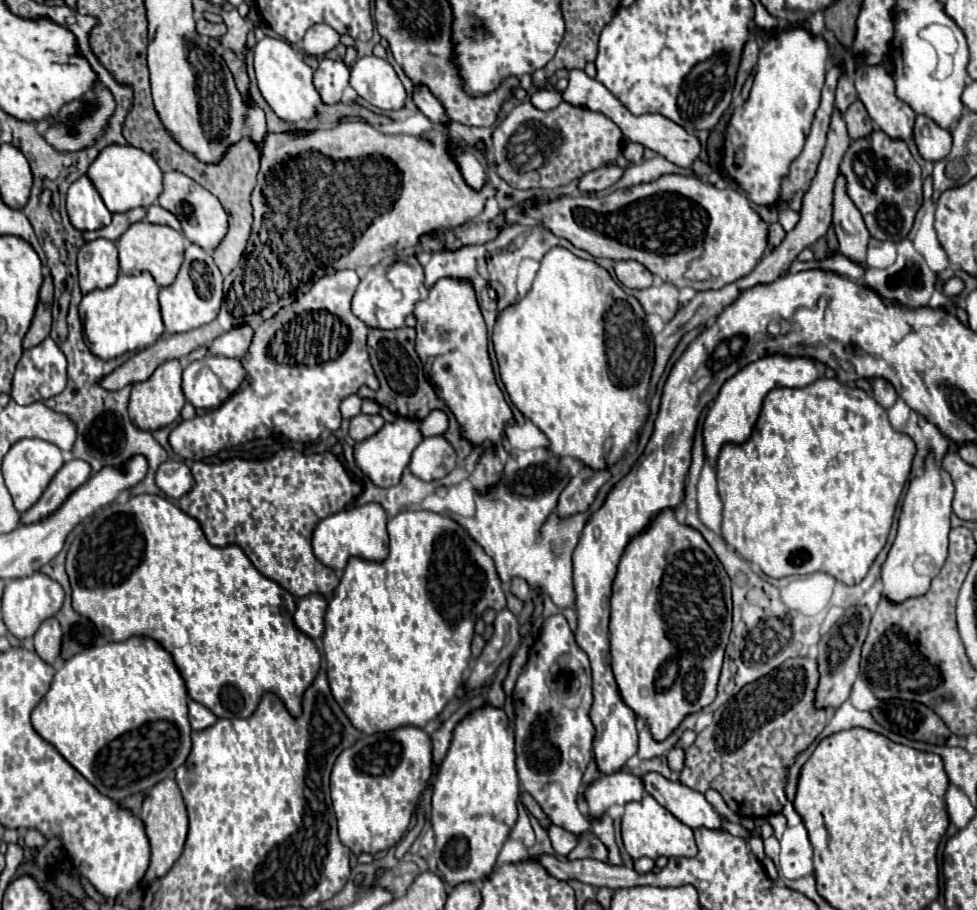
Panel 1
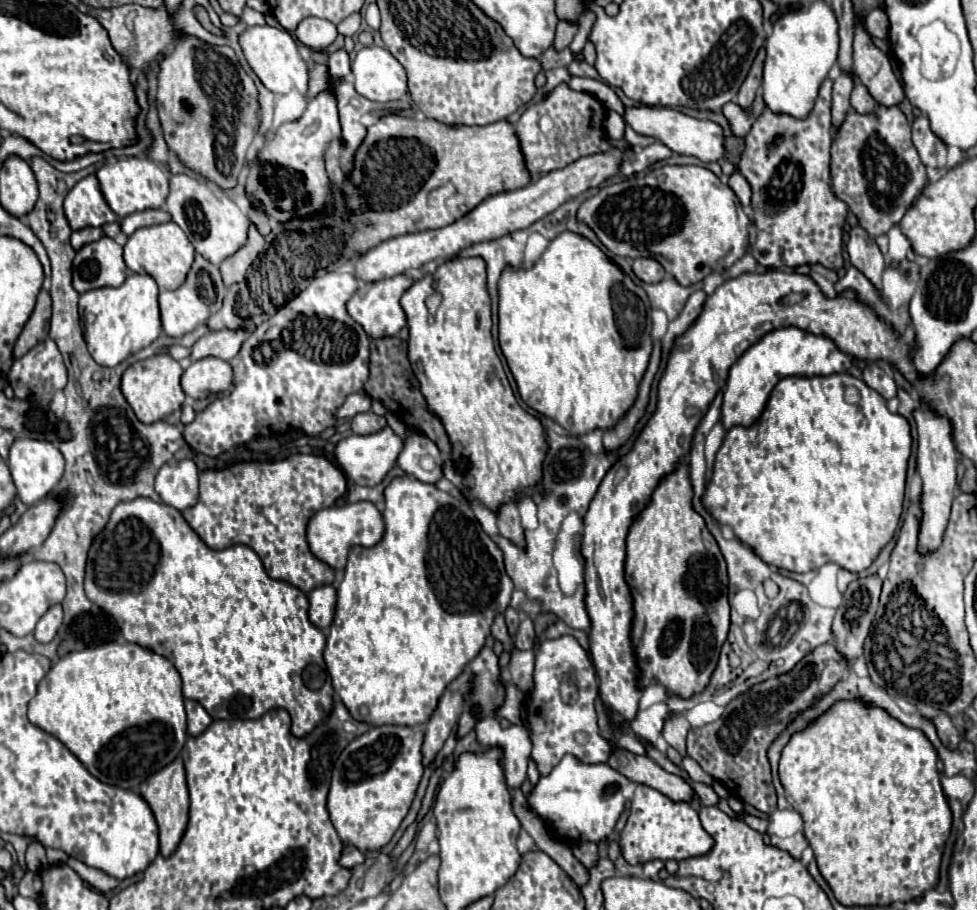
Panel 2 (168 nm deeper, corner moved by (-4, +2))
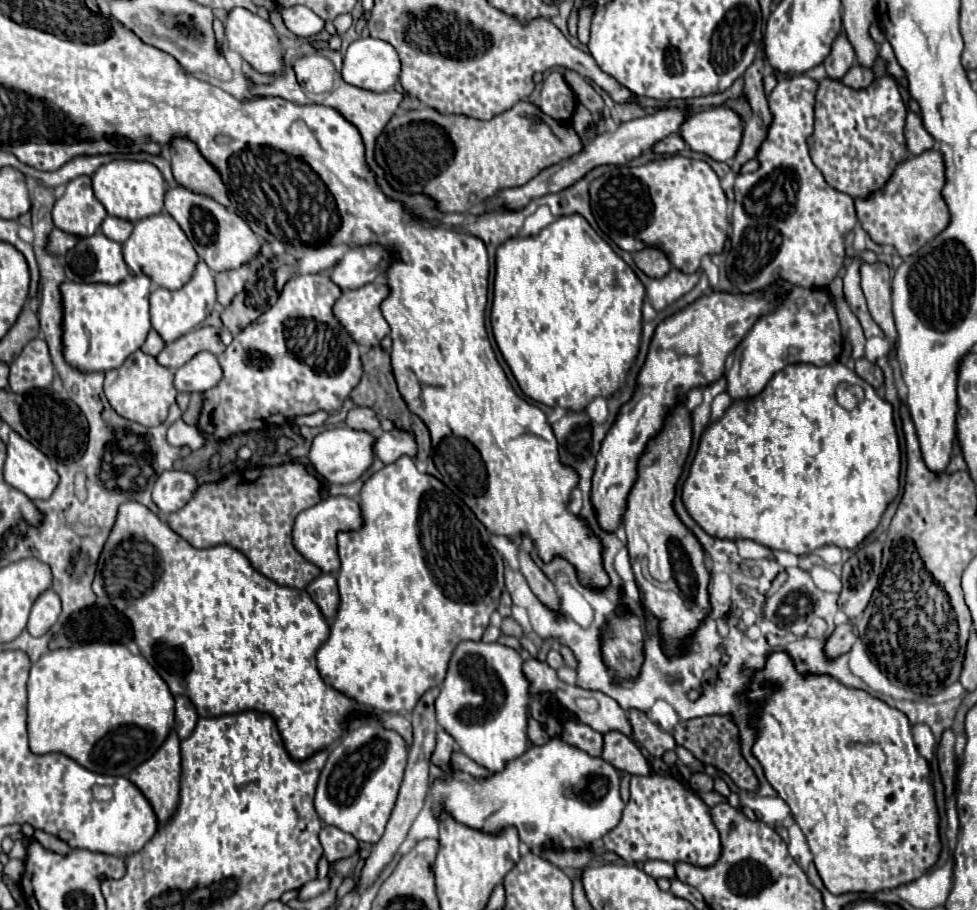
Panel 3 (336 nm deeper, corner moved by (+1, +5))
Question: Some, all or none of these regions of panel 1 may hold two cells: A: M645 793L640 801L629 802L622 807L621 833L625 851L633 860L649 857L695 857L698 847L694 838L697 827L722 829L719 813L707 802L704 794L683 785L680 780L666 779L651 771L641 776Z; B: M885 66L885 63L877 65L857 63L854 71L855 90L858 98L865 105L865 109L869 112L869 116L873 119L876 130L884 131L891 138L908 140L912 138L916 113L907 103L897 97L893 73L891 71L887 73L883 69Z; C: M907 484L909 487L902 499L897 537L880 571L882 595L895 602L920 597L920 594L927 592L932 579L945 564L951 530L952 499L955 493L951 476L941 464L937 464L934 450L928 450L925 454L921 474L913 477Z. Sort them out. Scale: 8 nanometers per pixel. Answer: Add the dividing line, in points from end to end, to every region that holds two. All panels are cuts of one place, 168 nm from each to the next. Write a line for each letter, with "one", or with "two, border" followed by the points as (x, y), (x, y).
A: two, border (645, 792), (650, 794), (693, 830)
B: one
C: one

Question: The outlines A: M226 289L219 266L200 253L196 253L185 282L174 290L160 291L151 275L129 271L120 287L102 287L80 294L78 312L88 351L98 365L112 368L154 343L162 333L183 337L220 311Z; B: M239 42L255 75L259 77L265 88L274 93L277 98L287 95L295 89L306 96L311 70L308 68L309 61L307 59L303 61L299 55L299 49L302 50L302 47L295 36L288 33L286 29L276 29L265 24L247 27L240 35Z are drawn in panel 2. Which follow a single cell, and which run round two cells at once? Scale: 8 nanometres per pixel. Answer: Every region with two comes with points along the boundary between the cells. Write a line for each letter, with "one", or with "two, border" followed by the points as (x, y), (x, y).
A: two, border (160, 291), (157, 294), (157, 303), (163, 332)
B: one

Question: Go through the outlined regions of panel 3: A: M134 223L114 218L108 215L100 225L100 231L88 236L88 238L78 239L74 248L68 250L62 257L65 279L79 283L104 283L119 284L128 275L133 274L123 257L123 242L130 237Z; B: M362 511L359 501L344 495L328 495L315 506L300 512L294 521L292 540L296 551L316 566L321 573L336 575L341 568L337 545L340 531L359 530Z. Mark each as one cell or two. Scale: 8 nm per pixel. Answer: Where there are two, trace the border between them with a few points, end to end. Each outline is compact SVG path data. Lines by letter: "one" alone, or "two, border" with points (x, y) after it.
A: two, border (100, 229), (107, 237), (122, 244)
B: one

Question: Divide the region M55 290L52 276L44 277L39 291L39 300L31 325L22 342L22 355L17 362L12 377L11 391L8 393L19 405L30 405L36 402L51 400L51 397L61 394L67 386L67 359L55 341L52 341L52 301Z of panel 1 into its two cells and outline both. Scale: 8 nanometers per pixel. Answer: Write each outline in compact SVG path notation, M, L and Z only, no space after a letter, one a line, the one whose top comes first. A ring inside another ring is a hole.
M52 276L44 277L39 291L39 300L36 305L35 314L31 325L22 342L22 350L39 345L47 336L50 336L52 328L52 301L54 301L55 290Z
M47 336L39 345L22 350L12 377L11 391L8 393L19 405L51 400L61 394L67 386L67 359L52 337Z

